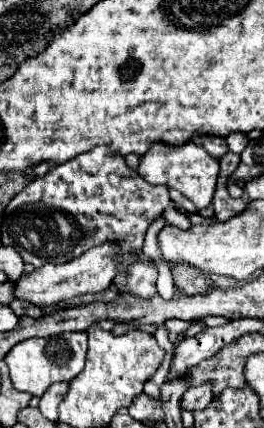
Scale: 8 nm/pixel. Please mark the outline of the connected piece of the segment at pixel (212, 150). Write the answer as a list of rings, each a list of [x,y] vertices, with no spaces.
[[[205,135],[205,137],[201,137],[199,143],[201,143],[201,145],[207,149],[207,153],[213,155],[215,159],[221,159],[221,157],[229,151],[225,139],[221,139],[221,137],[209,137],[209,135]]]

